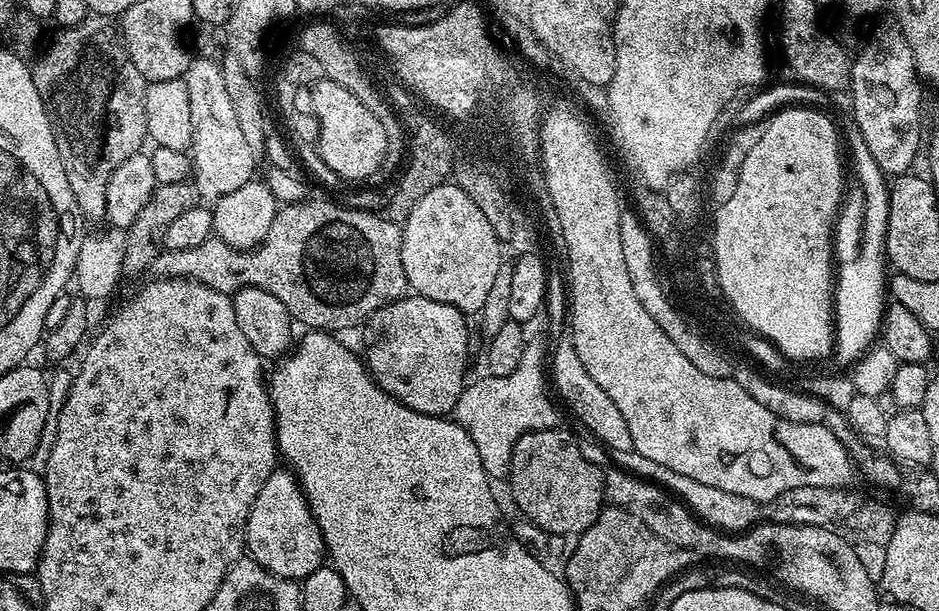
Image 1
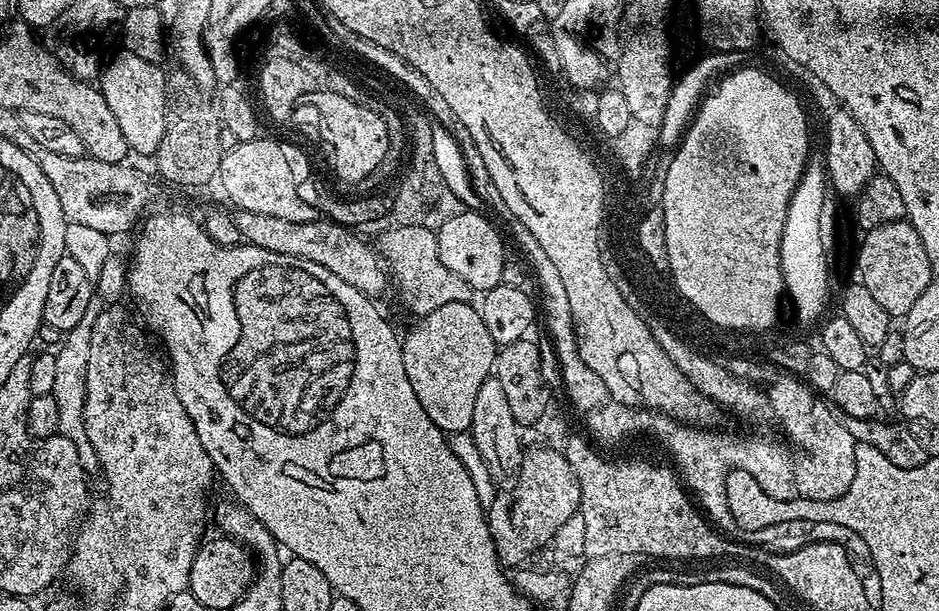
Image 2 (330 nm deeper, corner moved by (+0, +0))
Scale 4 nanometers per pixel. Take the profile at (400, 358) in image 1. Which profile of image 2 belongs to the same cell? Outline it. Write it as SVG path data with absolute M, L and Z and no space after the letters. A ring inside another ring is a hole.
M450 302L417 319L415 323L408 337L405 335L402 340L402 362L406 366L406 378L410 378L410 386L414 386L414 394L418 394L422 410L430 414L430 422L434 422L434 426L446 434L469 431L474 422L474 402L478 399L478 390L482 390L482 382L493 375L498 346L494 338L490 338L486 322L482 322L479 311L471 303Z

